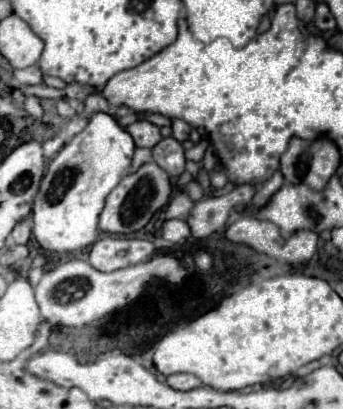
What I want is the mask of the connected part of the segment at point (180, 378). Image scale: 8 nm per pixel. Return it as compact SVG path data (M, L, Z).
M188 373L168 375L168 377L166 377L166 383L168 383L172 389L178 389L178 391L190 391L190 389L196 389L196 387L202 385L202 381L200 381L196 375L188 375Z

